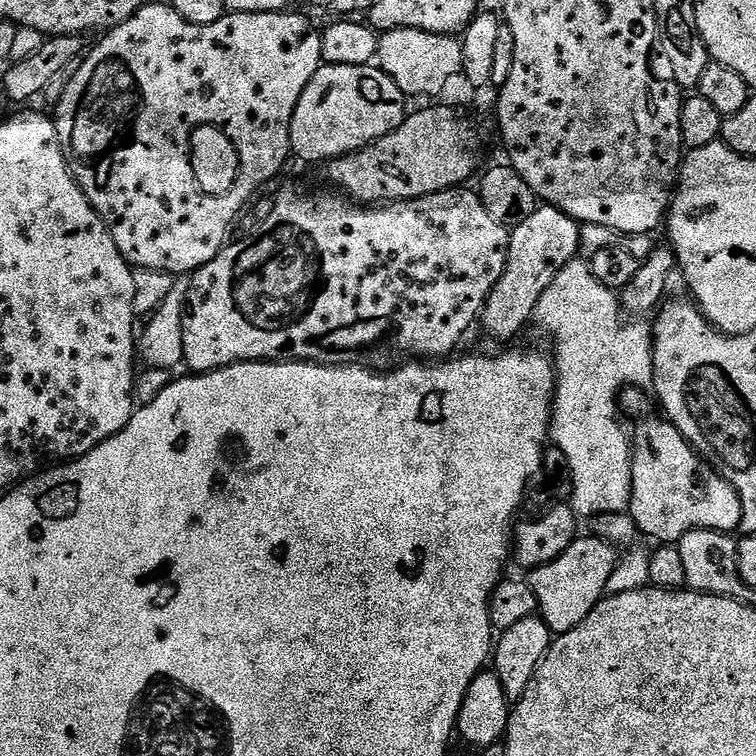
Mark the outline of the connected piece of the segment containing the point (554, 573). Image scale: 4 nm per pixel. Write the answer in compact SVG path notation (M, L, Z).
M595 534L577 535L560 557L538 565L527 573L526 582L534 590L538 612L554 634L563 634L578 626L608 592L610 574L614 574L618 552L609 541Z

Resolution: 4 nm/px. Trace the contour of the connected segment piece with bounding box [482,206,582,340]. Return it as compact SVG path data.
M537 206L534 214L511 229L508 257L502 276L484 303L482 325L488 336L496 340L512 340L524 327L533 323L536 307L550 282L571 260L577 259L581 225L562 210Z

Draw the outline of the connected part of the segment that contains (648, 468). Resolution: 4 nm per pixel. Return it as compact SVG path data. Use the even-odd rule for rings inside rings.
M667 419L648 420L636 428L632 441L632 502L630 520L637 529L660 540L665 545L675 545L688 532L711 530L735 533L744 517L744 507L730 482L719 475L711 463L705 462L692 448L691 443Z

